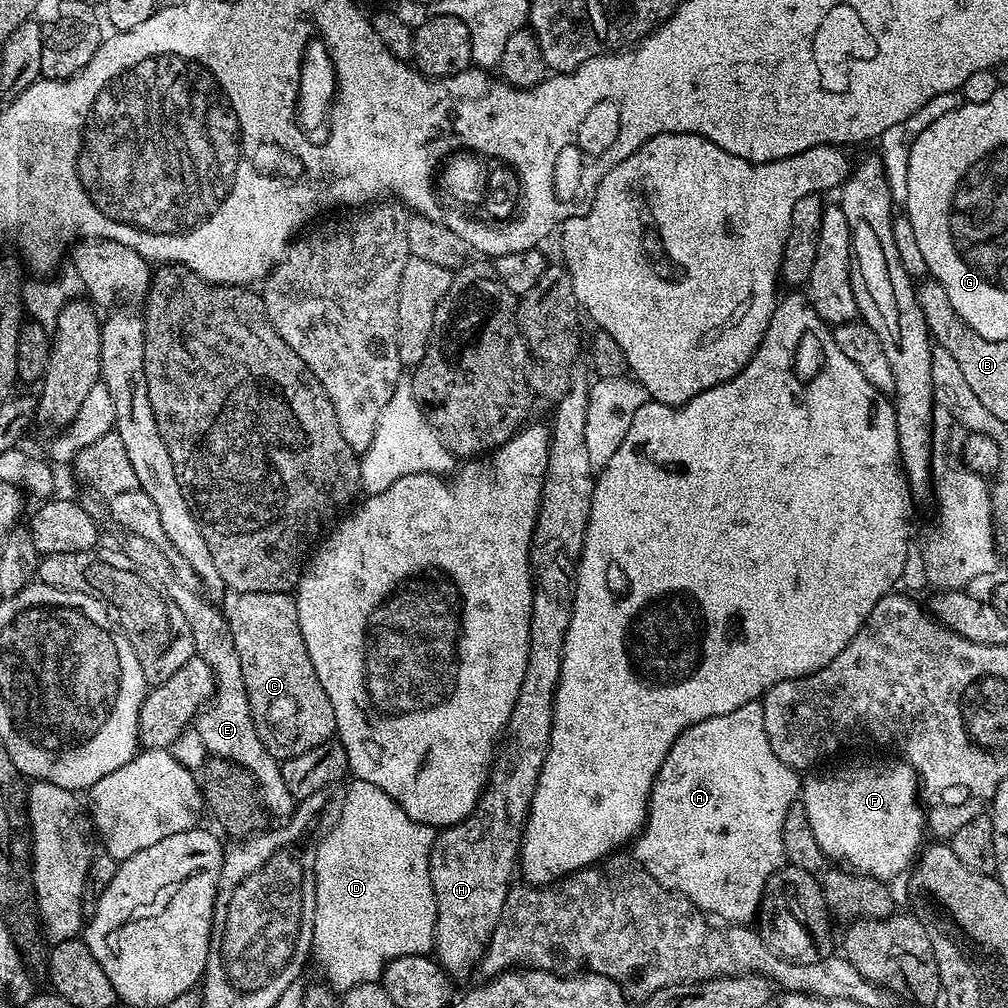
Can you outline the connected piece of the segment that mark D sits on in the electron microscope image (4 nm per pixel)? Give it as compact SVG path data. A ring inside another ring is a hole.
M353 779L344 789L346 803L342 806L342 818L330 834L316 845L316 909L314 910L314 934L312 935L312 956L314 964L324 971L323 979L333 989L347 990L359 984L377 983L384 975L384 967L394 958L403 956L426 956L436 947L436 895L430 882L430 853L436 840L436 832L430 826L414 822L400 806L378 786L370 786L370 782Z

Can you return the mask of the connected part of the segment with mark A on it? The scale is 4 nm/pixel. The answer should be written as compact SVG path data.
M751 700L746 702L742 706L738 706L734 710L730 710L730 714L722 714L721 716L715 716L714 718L706 718L702 722L698 722L694 726L690 726L684 731L680 737L674 742L674 746L670 746L670 754L666 754L666 758L662 762L662 766L658 770L656 775L656 781L652 787L652 795L648 797L648 819L644 822L644 829L641 830L640 835L636 837L634 841L634 858L640 863L644 869L649 872L655 880L663 886L663 888L669 888L672 892L678 892L680 895L685 896L690 903L695 904L701 912L708 913L709 917L719 918L721 921L727 922L732 926L744 926L749 922L757 919L760 902L764 898L764 888L768 884L768 880L773 874L776 873L779 868L785 863L784 859L784 847L782 846L782 822L786 822L786 810L790 810L790 806L797 803L798 797L802 792L802 780L798 775L797 769L786 767L783 762L778 758L778 754L774 754L774 750L770 746L770 738L766 738L766 722L764 721L764 705L760 700Z

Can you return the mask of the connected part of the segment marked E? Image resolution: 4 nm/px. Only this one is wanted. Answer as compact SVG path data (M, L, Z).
M177 587L174 592L174 599L178 607L188 616L190 630L194 634L196 643L196 656L208 663L214 673L214 691L210 703L201 711L194 721L194 732L202 738L202 746L206 746L209 757L220 756L223 760L229 760L247 768L253 778L256 779L256 786L260 793L260 803L264 805L265 813L276 816L291 817L294 811L294 798L290 790L286 790L286 782L282 779L281 761L266 750L262 738L258 738L258 730L254 726L254 718L250 714L250 702L246 694L246 686L242 678L242 662L238 662L238 654L234 650L234 638L232 637L232 625L220 614L219 610L210 604L203 604L196 597L197 593L191 588Z

